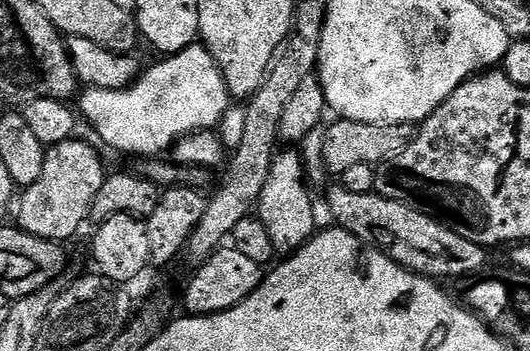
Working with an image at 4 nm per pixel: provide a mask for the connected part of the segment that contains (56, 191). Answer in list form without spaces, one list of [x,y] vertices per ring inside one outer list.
[[[79,137],[46,148],[41,177],[25,188],[20,203],[18,200],[18,226],[33,237],[51,239],[54,243],[68,241],[82,229],[83,222],[88,222],[91,206],[101,190],[104,178],[105,170],[98,153],[89,144],[82,143]]]

